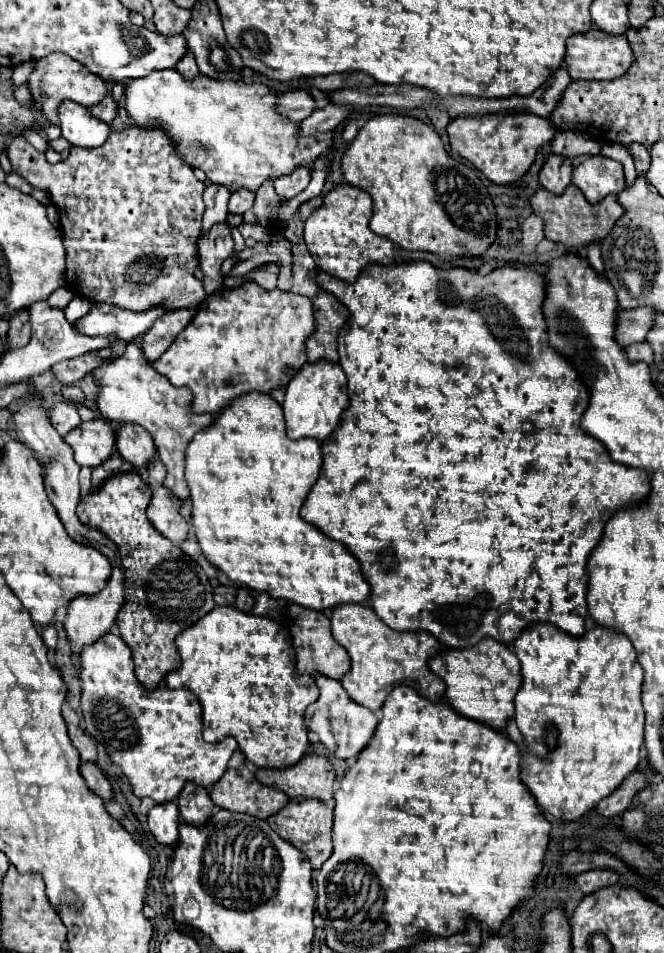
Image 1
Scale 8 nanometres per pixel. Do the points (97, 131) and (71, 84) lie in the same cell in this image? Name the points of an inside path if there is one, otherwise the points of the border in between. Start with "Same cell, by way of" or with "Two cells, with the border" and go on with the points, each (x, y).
Two cells, with the border (60, 126), (59, 106), (65, 100), (72, 100), (73, 102), (78, 102), (79, 104), (81, 104), (81, 106), (86, 106), (90, 109)

